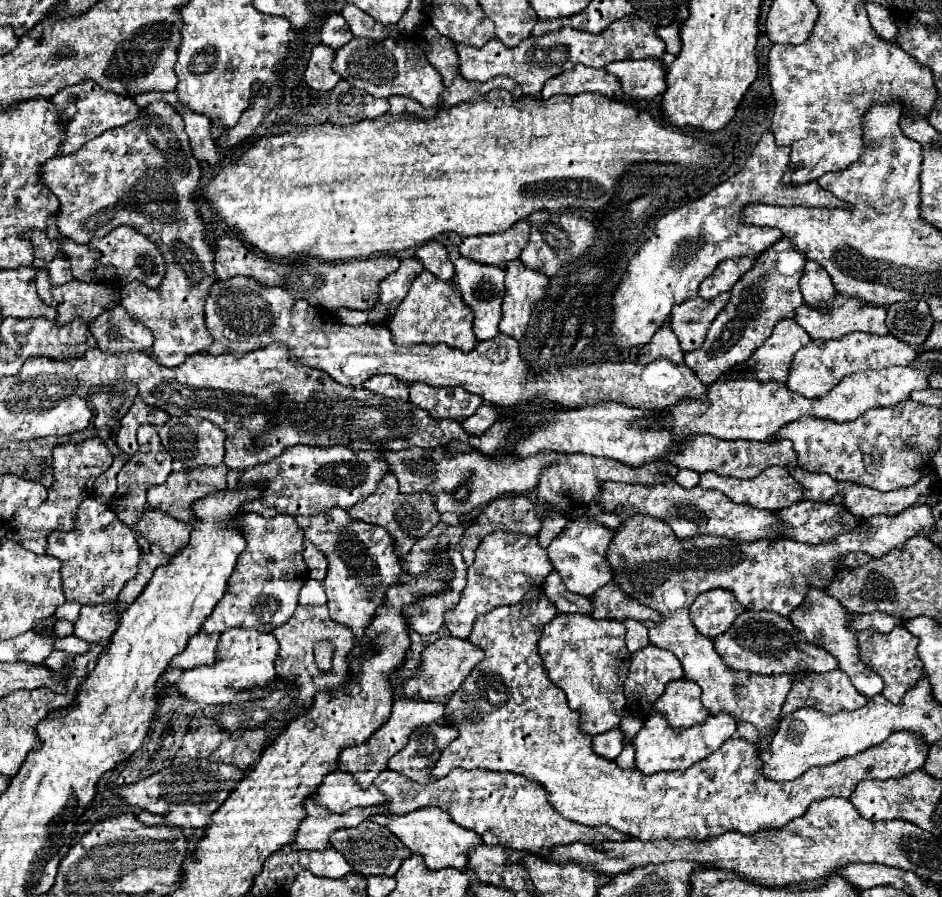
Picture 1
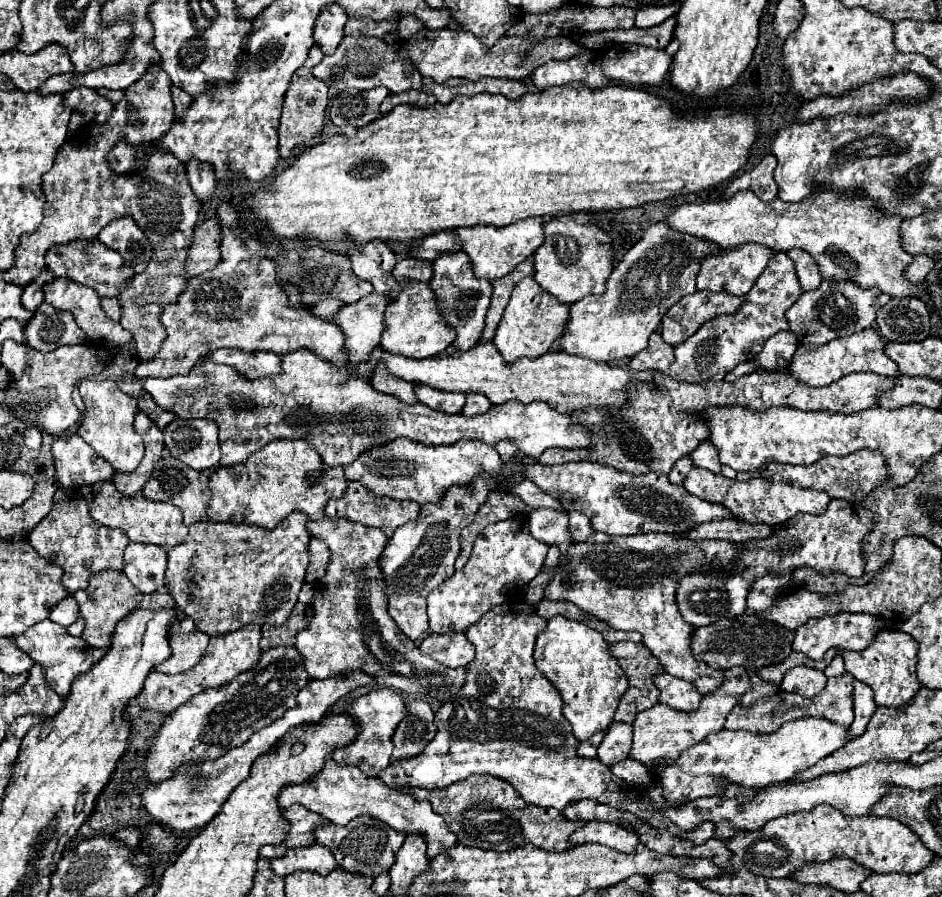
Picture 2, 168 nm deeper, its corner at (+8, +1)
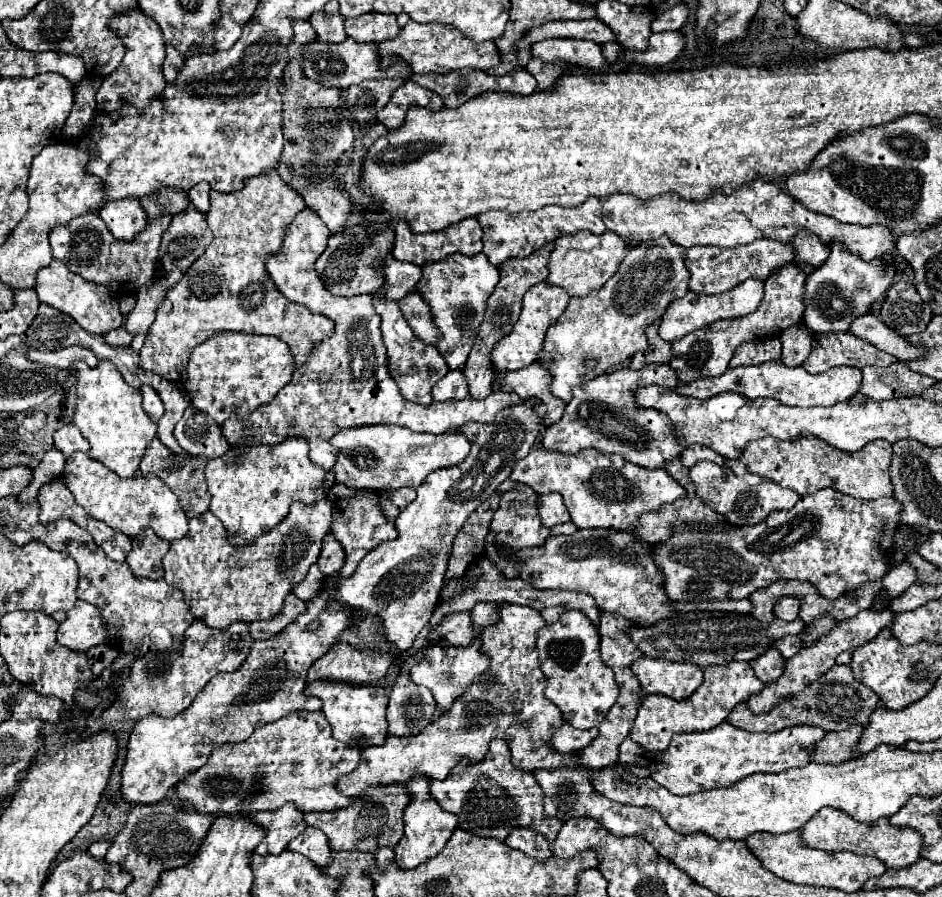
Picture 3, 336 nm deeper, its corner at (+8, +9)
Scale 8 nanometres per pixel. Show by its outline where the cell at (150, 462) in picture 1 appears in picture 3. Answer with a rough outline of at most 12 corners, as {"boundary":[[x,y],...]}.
{"boundary":[[142,387],[144,411],[154,423],[162,419],[164,405],[152,387]]}

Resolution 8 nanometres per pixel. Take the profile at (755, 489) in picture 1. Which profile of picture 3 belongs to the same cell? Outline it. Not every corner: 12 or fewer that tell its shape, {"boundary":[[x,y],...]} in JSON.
{"boundary":[[726,465],[690,467],[696,495],[730,525],[754,525],[800,499]]}

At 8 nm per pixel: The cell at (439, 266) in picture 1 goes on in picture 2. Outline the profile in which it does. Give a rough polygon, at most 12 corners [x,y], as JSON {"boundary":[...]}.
{"boundary":[[402,259],[392,269],[400,287],[430,281],[432,263]]}

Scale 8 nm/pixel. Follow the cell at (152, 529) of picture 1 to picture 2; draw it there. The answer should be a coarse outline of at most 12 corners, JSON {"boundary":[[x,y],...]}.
{"boundary":[[84,485],[90,517],[170,551],[188,535],[172,503]]}

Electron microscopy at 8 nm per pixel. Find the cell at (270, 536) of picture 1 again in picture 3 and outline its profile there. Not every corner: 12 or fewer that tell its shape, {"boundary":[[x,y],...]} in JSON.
{"boundary":[[332,501],[238,547],[210,511],[164,579],[208,627],[272,619],[318,561]]}

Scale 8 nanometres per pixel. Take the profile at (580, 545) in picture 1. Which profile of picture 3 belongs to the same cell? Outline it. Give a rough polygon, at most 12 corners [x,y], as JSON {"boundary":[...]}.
{"boundary":[[540,495],[538,515],[544,527],[570,519],[562,495]]}

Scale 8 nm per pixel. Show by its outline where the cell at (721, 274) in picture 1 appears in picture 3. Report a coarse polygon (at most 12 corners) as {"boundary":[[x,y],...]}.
{"boundary":[[792,243],[690,247],[688,289],[724,293],[794,261]]}

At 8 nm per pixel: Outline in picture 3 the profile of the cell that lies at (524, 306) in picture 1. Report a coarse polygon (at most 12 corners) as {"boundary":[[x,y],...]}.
{"boundary":[[544,281],[522,299],[518,323],[492,349],[500,373],[538,359],[570,295]]}

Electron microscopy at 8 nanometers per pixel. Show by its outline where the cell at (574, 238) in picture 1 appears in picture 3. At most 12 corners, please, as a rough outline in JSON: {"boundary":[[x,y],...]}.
{"boundary":[[614,231],[552,241],[546,283],[570,297],[602,287],[624,259]]}

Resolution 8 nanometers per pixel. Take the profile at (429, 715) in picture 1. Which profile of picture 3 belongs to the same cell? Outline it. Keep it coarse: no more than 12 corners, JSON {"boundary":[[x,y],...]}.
{"boundary":[[316,681],[334,739],[382,745],[388,735],[384,687]]}

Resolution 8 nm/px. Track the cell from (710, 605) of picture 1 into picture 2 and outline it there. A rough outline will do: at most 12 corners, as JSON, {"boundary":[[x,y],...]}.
{"boundary":[[832,499],[678,581],[692,627],[742,615],[754,579],[862,577],[872,511]]}

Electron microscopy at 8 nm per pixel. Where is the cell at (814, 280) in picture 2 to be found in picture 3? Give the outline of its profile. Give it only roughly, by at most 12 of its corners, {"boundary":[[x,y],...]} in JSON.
{"boundary":[[798,233],[794,261],[814,269],[826,261],[830,247],[812,233]]}

